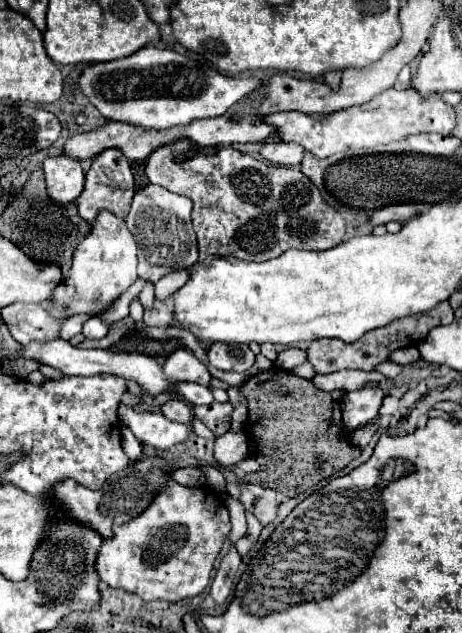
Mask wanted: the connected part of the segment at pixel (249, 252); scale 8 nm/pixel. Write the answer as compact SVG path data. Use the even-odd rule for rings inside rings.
M183 140L161 146L149 156L145 174L149 182L161 184L175 194L193 200L193 228L199 244L199 260L205 260L207 256L235 256L239 260L263 262L277 258L289 248L321 252L343 242L343 218L321 198L317 186L301 170L273 166L235 148L223 148L215 154L199 152L185 156L189 154L189 148L191 144Z

